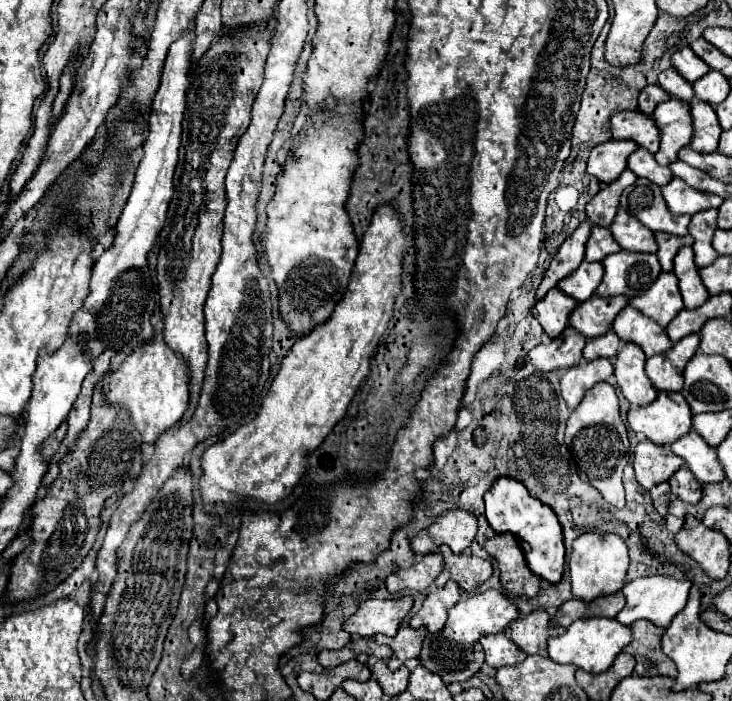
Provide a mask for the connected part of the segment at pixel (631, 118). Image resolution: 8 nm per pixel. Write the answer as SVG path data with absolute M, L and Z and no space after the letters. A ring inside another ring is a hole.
M622 111L616 113L610 121L612 139L630 139L636 141L640 147L648 149L652 155L658 151L660 143L660 131L648 115L642 115L640 111Z

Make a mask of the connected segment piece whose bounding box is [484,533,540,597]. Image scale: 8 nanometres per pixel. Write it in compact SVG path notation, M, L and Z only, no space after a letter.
M496 533L484 543L484 549L498 561L500 583L506 591L526 597L540 591L540 577L528 569L520 543L512 533Z

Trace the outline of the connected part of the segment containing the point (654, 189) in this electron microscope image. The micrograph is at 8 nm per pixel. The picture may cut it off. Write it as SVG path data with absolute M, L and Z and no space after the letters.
M634 185L628 195L624 195L628 211L650 231L664 231L672 235L686 235L690 215L672 215L666 207L664 197L660 195L658 185Z

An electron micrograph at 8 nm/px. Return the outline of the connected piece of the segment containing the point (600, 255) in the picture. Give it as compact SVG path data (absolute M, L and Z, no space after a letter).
M592 227L586 243L586 261L604 261L608 255L618 253L620 245L614 241L608 227Z

